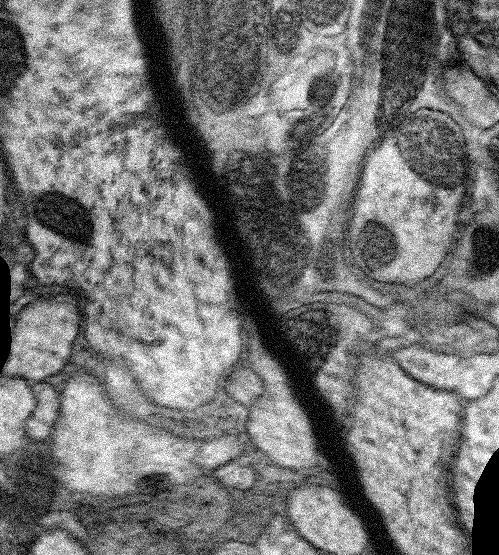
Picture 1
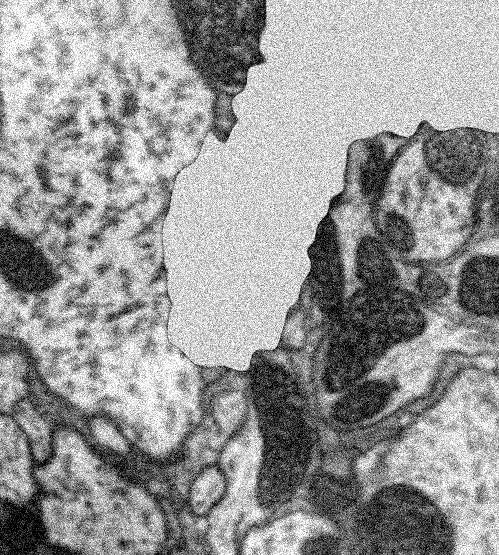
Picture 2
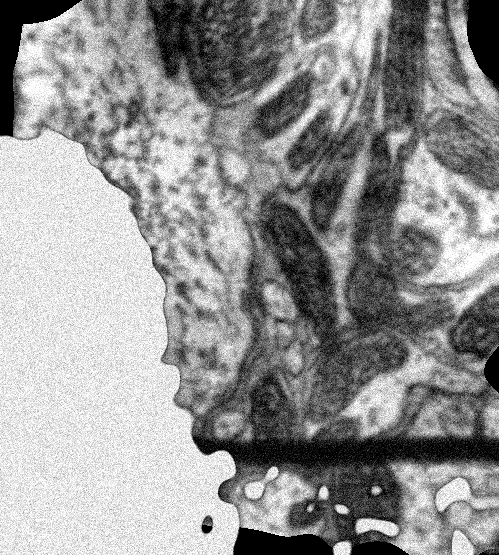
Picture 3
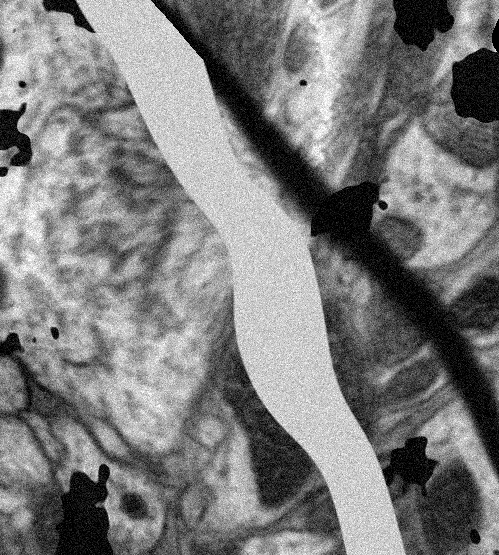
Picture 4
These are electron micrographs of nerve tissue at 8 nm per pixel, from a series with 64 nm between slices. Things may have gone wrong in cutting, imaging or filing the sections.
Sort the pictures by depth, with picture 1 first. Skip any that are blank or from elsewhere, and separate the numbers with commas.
1, 4, 3, 2

